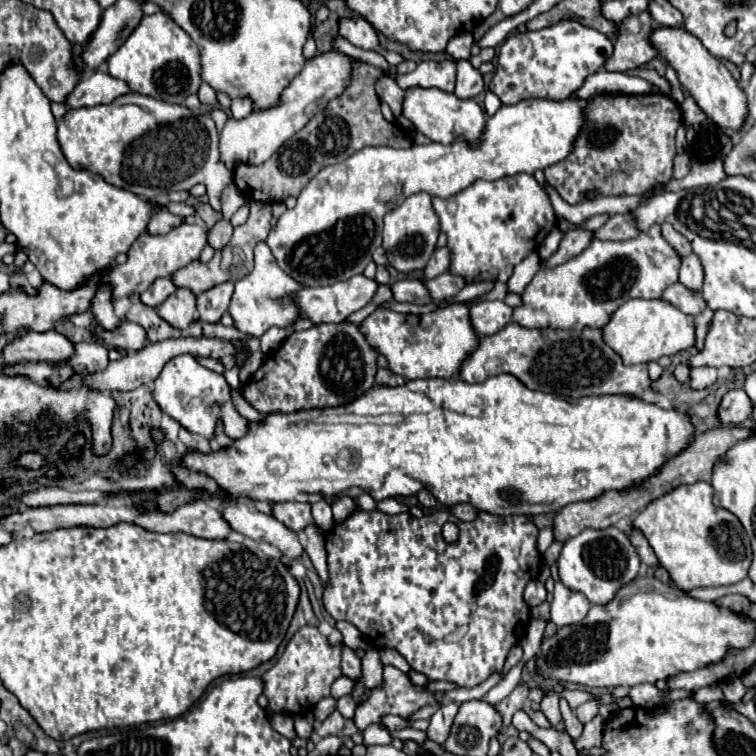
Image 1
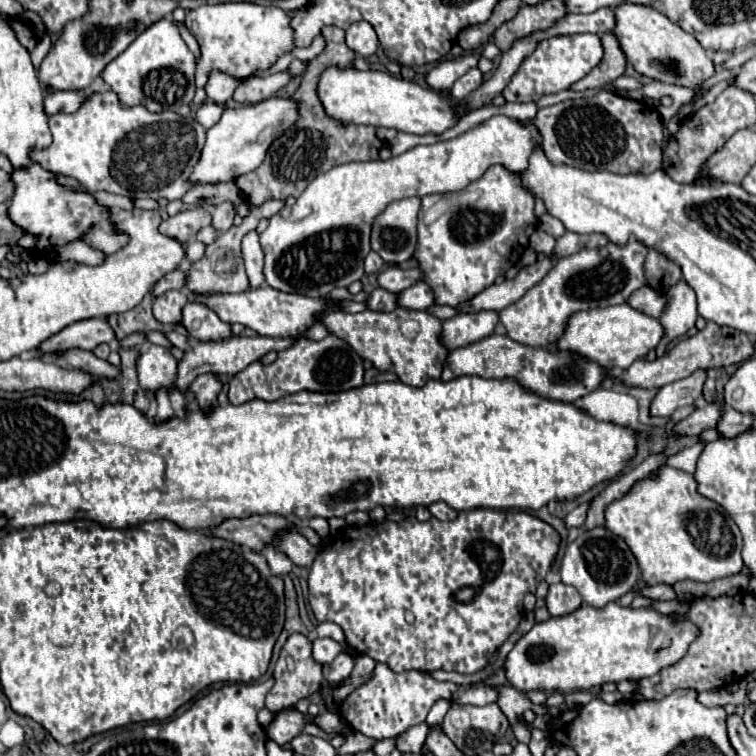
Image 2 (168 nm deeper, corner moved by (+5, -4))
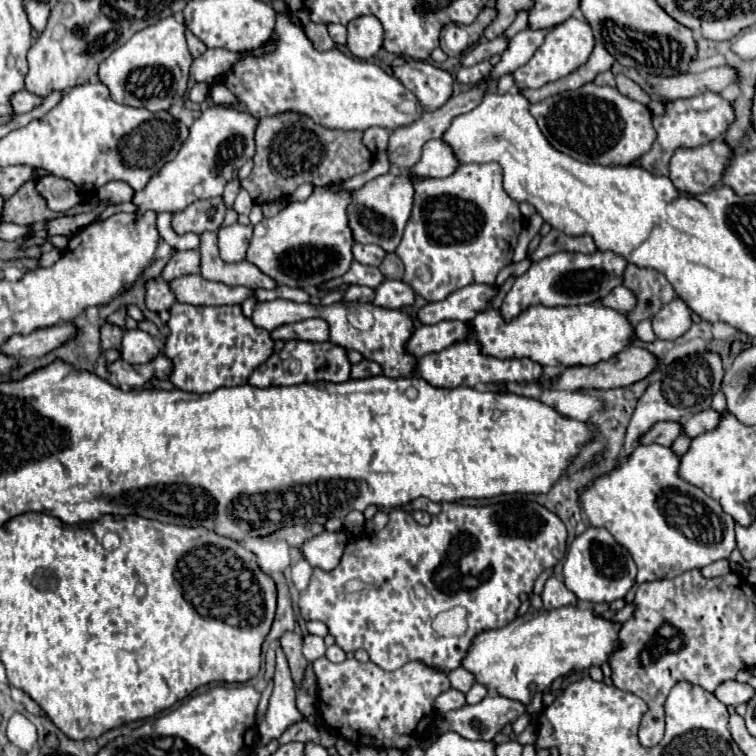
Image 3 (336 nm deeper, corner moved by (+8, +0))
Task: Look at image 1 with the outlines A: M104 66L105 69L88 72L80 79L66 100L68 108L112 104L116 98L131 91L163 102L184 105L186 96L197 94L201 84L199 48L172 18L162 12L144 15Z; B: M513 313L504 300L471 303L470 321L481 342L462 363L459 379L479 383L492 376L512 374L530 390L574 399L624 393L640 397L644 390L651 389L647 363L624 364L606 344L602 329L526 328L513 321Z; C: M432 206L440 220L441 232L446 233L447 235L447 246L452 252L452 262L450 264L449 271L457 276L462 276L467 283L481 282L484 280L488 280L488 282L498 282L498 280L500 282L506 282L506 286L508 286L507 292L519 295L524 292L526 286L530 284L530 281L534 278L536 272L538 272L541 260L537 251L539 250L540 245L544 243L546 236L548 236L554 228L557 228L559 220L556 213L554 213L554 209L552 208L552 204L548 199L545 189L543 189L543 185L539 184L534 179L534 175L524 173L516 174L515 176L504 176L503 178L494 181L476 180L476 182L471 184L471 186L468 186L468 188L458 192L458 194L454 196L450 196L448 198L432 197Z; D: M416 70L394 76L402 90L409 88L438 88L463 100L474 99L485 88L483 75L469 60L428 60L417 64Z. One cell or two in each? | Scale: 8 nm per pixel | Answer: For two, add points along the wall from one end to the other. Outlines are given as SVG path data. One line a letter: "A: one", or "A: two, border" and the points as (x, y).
A: two, border (105, 68), (109, 75), (121, 79), (131, 90)
B: two, border (512, 320), (498, 331), (481, 337)
C: two, border (536, 251), (528, 254), (511, 271), (506, 282)
D: two, border (456, 61), (455, 77), (453, 92)

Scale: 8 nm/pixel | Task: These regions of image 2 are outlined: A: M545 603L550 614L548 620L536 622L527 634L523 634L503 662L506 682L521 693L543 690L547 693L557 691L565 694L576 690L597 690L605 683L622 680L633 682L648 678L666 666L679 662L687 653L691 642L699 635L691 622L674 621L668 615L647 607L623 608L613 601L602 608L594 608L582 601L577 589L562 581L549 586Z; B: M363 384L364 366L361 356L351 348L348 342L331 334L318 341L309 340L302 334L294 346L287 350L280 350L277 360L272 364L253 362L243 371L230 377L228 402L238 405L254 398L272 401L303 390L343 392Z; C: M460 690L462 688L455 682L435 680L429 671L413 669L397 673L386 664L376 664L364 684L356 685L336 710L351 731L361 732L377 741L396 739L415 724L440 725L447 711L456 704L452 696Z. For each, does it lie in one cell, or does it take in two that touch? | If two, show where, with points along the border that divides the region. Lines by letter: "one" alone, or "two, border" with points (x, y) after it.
A: two, border (582, 601), (572, 611), (550, 617)
B: one
C: two, border (451, 698), (441, 697), (428, 710), (425, 721)

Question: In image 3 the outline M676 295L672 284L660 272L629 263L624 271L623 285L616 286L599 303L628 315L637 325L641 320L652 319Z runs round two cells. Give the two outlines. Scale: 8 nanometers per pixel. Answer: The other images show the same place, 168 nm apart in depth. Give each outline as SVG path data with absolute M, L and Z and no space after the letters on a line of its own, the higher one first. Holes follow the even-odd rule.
M629 263L624 271L623 286L637 296L637 306L628 312L635 325L656 315L664 304L676 297L672 284L653 268L636 267Z
M621 285L612 289L612 292L608 296L599 300L599 303L600 305L609 306L610 308L614 308L614 310L628 315L628 312L631 312L637 306L637 296L633 295L629 291L629 288Z

